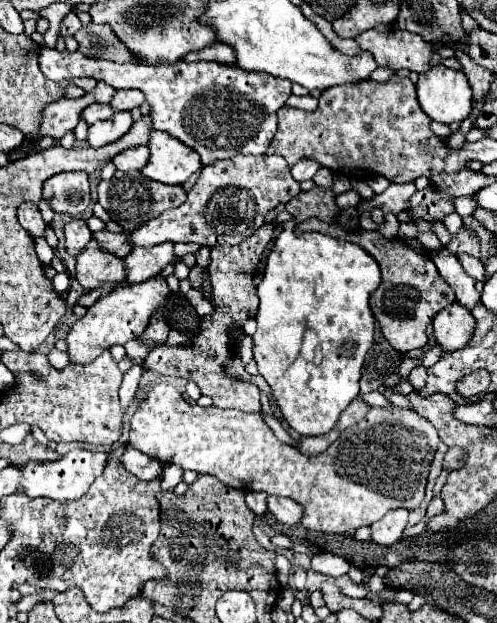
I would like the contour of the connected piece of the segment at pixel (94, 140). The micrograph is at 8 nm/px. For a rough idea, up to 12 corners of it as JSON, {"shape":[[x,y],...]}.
{"shape":[[116,112],[112,120],[88,128],[92,148],[122,138],[132,128],[130,112]]}

